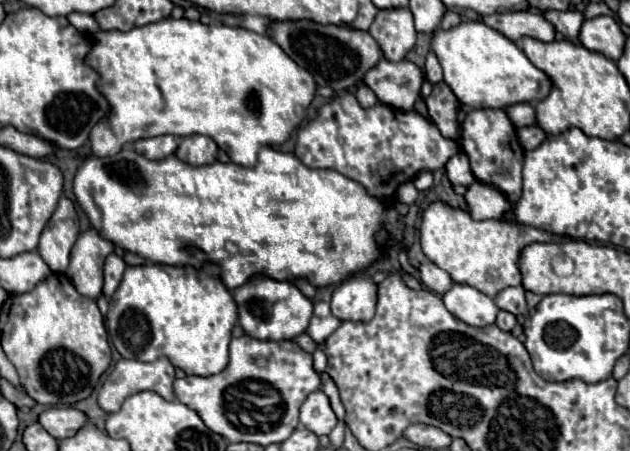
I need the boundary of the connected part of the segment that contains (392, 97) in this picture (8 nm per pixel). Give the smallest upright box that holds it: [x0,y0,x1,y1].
[365,59,423,111]

